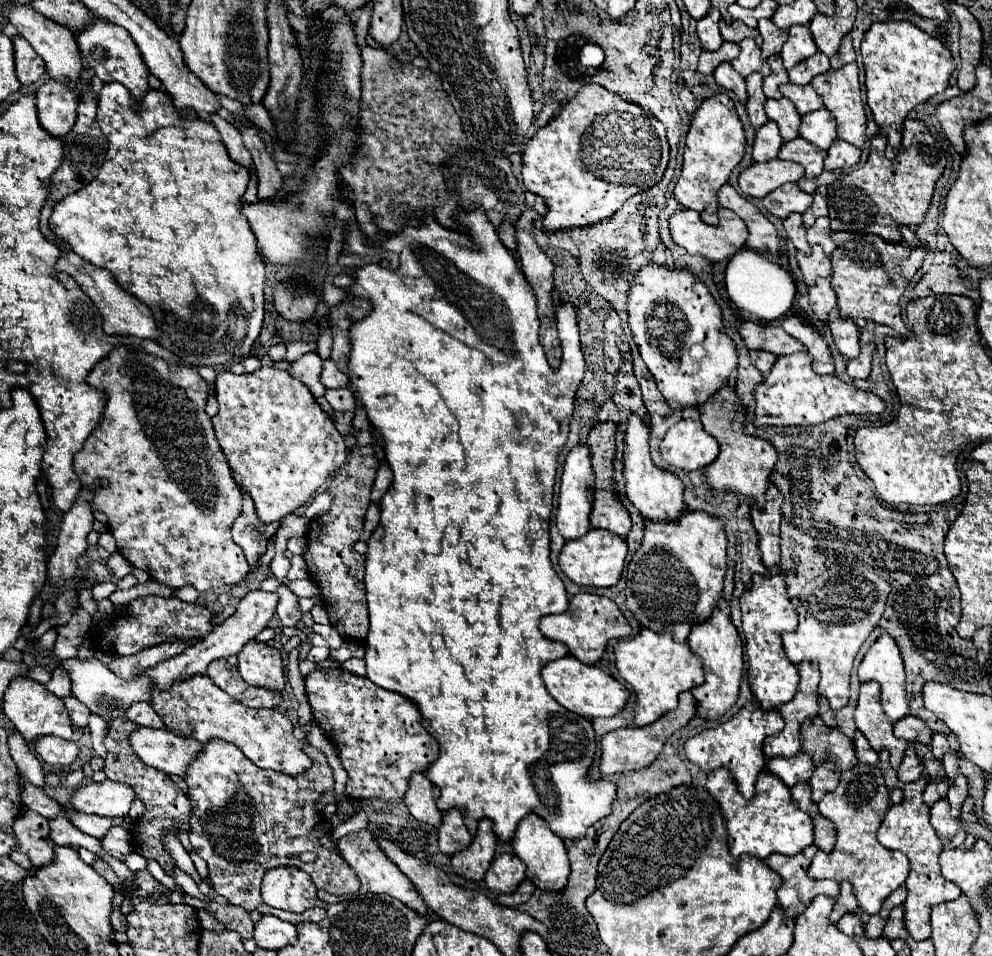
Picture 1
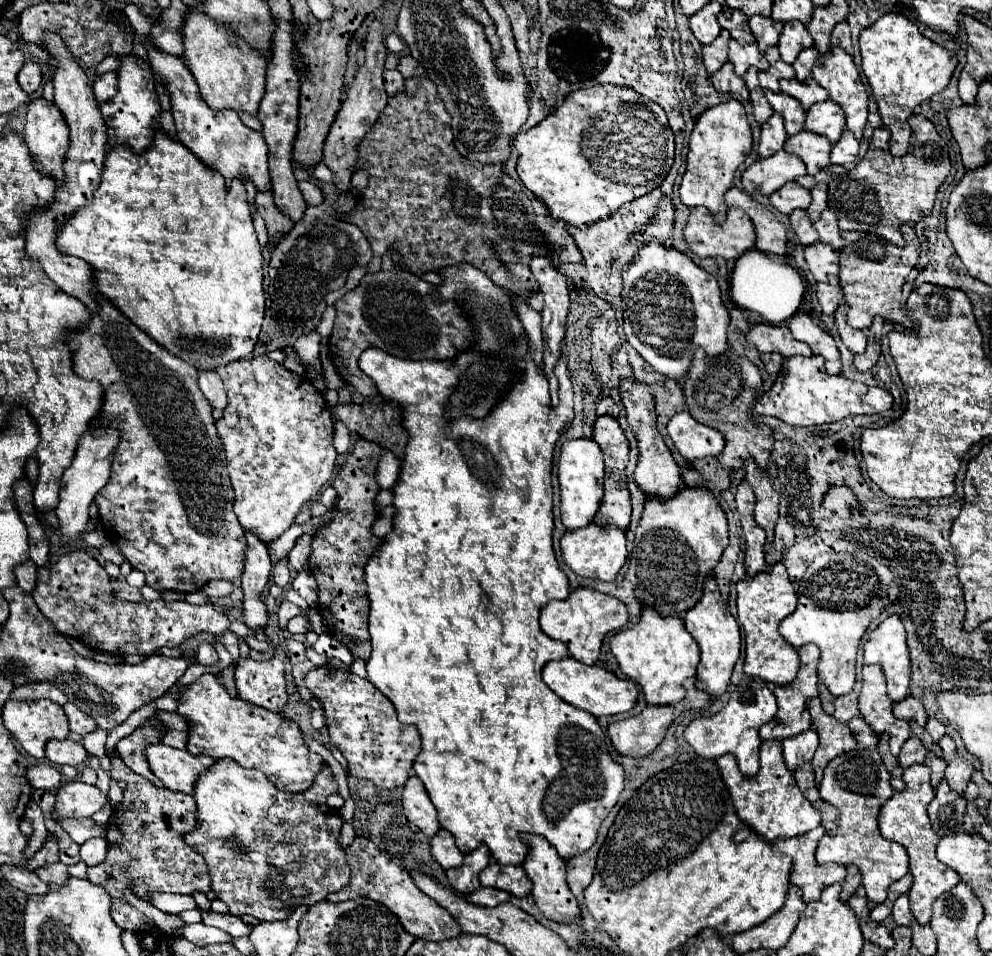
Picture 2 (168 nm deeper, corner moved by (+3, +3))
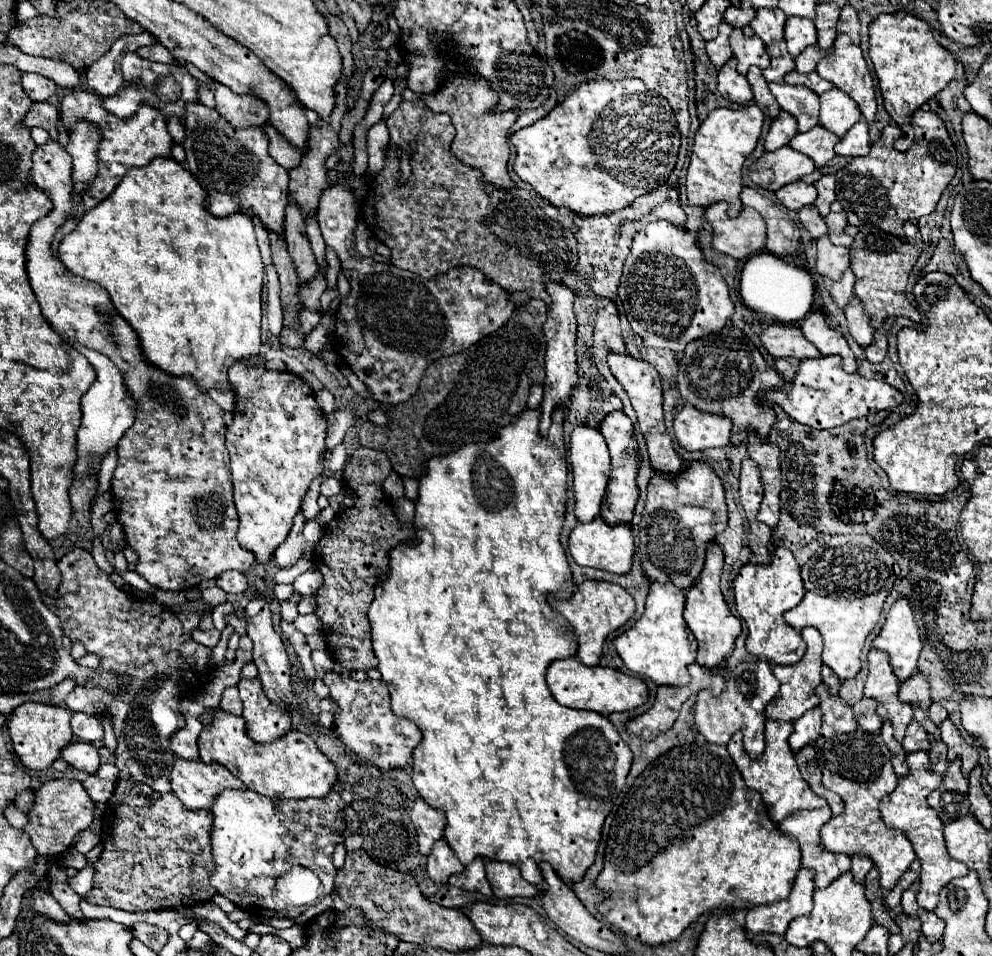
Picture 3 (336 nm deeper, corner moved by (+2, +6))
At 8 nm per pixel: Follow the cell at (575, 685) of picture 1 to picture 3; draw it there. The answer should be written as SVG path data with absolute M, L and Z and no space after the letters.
M565 658L557 660L547 668L547 684L553 694L553 698L569 708L579 710L593 710L603 716L611 712L627 712L637 706L641 706L647 700L647 686L641 678L623 674L613 668L603 666L585 666L577 658Z

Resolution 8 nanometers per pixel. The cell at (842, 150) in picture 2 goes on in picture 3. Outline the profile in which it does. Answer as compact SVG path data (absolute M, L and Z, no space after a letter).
M857 122L837 144L835 154L855 158L855 156L867 156L869 154L869 126L865 122Z

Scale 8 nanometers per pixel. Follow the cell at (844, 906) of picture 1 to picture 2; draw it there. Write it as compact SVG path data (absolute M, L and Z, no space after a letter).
M848 865L846 869L848 869L848 875L846 875L844 883L842 883L842 899L844 899L844 901L848 901L850 895L852 895L852 893L860 887L860 883L862 883L862 875L860 875L860 869L858 869L856 865Z

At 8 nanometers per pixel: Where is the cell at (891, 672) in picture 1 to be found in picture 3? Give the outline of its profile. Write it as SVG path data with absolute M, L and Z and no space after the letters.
M901 598L891 606L879 636L873 640L873 648L889 656L895 676L903 682L917 670L921 646L923 644L919 638L919 628L913 620L913 610L909 602Z

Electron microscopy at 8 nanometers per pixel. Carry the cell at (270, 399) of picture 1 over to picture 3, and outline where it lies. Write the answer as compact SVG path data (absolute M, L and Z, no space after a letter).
M257 356L253 358L251 362L235 362L229 370L227 370L227 380L231 384L231 390L235 392L235 410L233 410L233 424L227 428L227 450L229 450L229 456L231 456L231 480L233 480L233 500L235 500L235 508L237 508L237 514L239 514L239 530L237 530L237 540L243 548L251 550L257 558L257 562L267 562L271 558L271 554L275 552L275 548L287 538L291 526L293 526L293 518L297 516L297 512L301 510L301 502L303 502L303 496L309 488L309 484L321 476L325 478L325 452L327 452L327 446L325 446L325 436L327 436L327 418L323 414L323 410L317 406L315 402L315 396L311 394L311 388L297 376L297 374L291 374L291 372L275 372L275 370L267 370L265 368L265 358L263 356Z

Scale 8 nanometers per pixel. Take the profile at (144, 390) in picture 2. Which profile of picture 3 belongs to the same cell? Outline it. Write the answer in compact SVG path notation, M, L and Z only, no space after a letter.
M47 140L37 146L33 152L31 180L41 190L45 190L53 202L49 216L37 220L31 228L29 248L27 248L27 274L31 288L41 304L41 312L51 324L51 328L71 346L81 344L105 354L121 372L129 394L137 404L137 422L125 432L121 444L117 446L117 468L111 480L113 494L113 512L117 524L125 532L127 544L137 552L137 572L155 588L161 590L189 590L197 584L217 578L225 570L247 572L255 562L253 552L241 548L235 534L239 528L239 518L233 504L233 486L229 472L229 454L225 448L225 422L223 410L217 402L205 394L191 376L173 376L155 364L151 364L137 340L135 330L123 320L117 308L111 304L109 294L99 284L83 280L69 272L53 254L51 240L55 230L61 226L61 220L73 212L69 208L69 196L73 190L71 184L73 160L65 146L57 140Z

